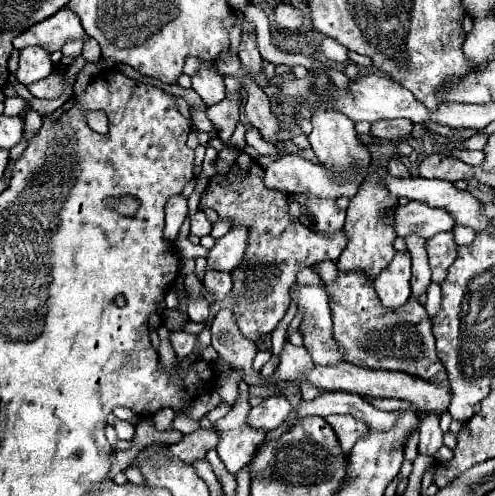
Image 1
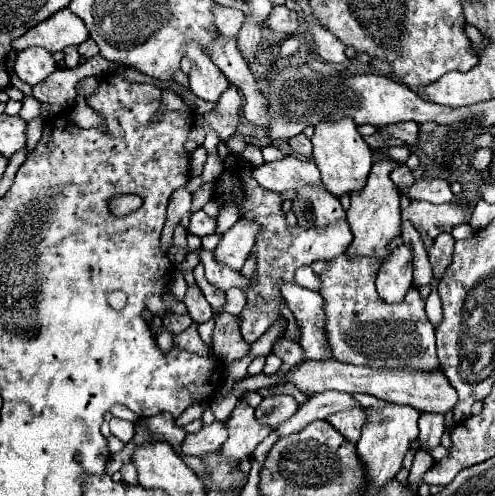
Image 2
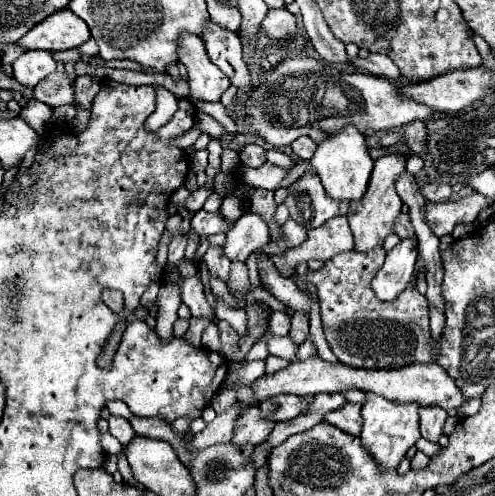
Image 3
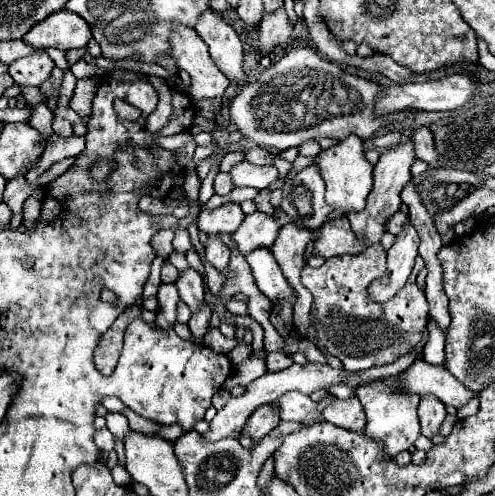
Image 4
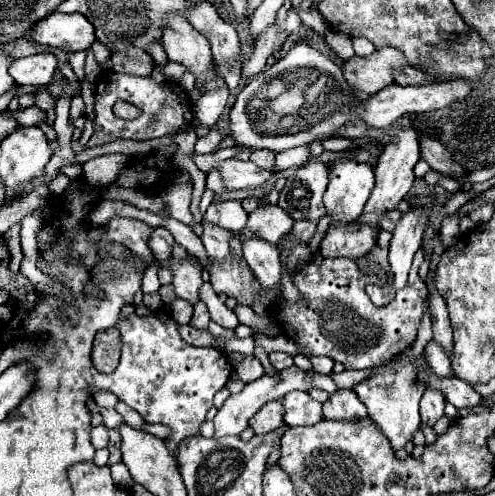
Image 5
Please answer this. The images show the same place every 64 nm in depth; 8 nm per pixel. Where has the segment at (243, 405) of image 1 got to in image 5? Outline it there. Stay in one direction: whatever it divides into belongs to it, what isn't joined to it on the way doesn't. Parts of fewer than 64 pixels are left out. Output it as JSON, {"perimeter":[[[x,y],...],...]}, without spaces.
{"perimeter":[[[282,400],[268,402],[250,418],[250,428],[254,430],[254,434],[268,434],[284,424],[282,416],[284,416]]]}

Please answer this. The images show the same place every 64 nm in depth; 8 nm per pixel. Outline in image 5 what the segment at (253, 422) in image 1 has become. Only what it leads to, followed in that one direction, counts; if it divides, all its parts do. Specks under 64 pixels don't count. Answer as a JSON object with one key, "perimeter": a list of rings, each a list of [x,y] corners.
{"perimeter":[[[288,392],[284,398],[284,422],[288,426],[312,426],[322,420],[322,404],[312,400],[308,392]]]}

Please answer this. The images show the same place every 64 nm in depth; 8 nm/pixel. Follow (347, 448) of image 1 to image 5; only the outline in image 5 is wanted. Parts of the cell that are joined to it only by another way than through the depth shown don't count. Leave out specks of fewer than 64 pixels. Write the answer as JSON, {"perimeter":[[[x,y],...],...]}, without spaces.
{"perimeter":[[[342,390],[332,394],[324,402],[324,418],[326,420],[340,420],[340,422],[354,422],[366,418],[366,408],[360,404],[360,398],[352,390]]]}

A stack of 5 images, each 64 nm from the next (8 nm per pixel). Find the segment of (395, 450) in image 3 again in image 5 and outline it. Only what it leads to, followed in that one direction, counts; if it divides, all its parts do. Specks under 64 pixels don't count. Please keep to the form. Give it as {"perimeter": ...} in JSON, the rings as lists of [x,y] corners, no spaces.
{"perimeter":[[[424,354],[416,358],[410,364],[398,364],[398,358],[392,360],[396,370],[386,370],[380,374],[370,376],[368,380],[360,382],[354,392],[368,408],[368,418],[378,426],[378,430],[390,440],[392,448],[404,448],[408,442],[412,442],[412,436],[416,430],[420,430],[420,416],[418,416],[418,402],[426,388],[416,388],[412,384],[412,372],[416,370],[416,364],[424,364]]]}

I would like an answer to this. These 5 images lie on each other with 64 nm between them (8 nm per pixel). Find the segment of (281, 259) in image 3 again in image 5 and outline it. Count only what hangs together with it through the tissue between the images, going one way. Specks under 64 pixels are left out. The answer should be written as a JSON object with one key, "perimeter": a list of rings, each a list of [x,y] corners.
{"perimeter":[[[330,224],[326,236],[320,242],[324,258],[362,258],[376,244],[376,230],[372,226],[356,224]]]}

